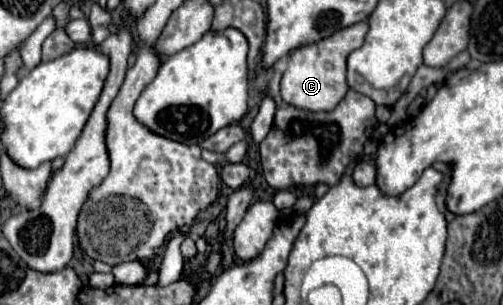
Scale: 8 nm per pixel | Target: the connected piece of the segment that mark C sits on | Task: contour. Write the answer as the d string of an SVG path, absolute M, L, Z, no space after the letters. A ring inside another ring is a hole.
M356 23L350 25L342 31L336 31L334 35L312 43L308 47L300 47L290 55L288 69L282 75L280 81L280 95L282 101L304 111L332 111L336 105L344 99L348 93L348 83L346 83L346 57L350 51L362 47L366 37L366 23Z

